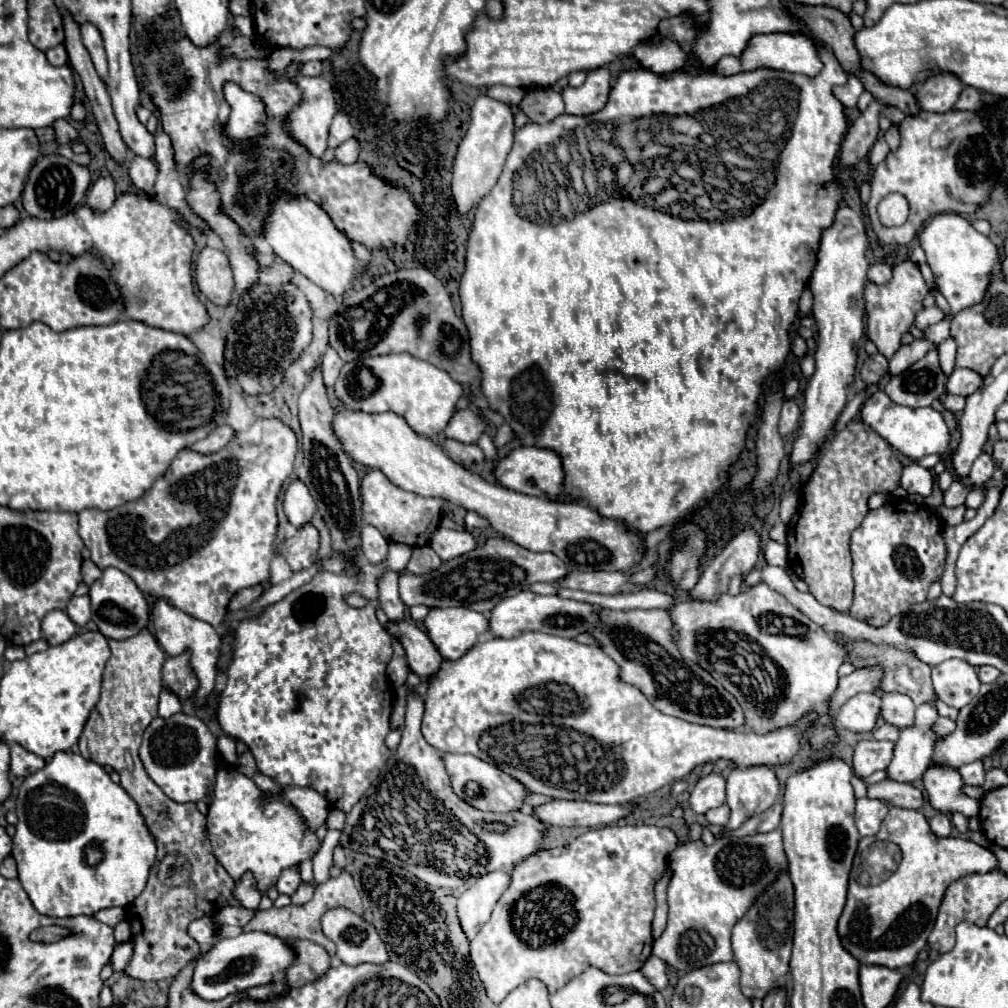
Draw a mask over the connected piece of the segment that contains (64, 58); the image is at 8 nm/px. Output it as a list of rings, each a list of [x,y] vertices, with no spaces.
[[[62,44],[56,46],[56,48],[46,50],[46,58],[52,66],[64,66],[68,62],[68,54],[66,54],[66,48]]]

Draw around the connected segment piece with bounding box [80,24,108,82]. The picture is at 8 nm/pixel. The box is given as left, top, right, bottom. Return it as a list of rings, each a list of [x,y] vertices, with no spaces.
[[[82,24],[80,26],[80,36],[82,36],[82,42],[84,42],[86,50],[92,56],[92,62],[94,62],[94,68],[96,68],[98,76],[106,82],[106,78],[108,78],[106,52],[104,52],[104,44],[102,44],[102,36],[100,36],[98,28],[92,26],[92,24]]]

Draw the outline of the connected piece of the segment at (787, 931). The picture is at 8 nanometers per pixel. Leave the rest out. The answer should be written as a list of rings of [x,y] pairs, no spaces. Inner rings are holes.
[[[788,872],[780,874],[776,884],[764,892],[746,916],[732,930],[734,962],[740,966],[742,994],[748,998],[764,998],[786,986],[792,954],[792,918],[794,918],[794,886]]]

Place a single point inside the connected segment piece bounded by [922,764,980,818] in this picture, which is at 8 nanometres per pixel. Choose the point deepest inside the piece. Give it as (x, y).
(942, 783)

